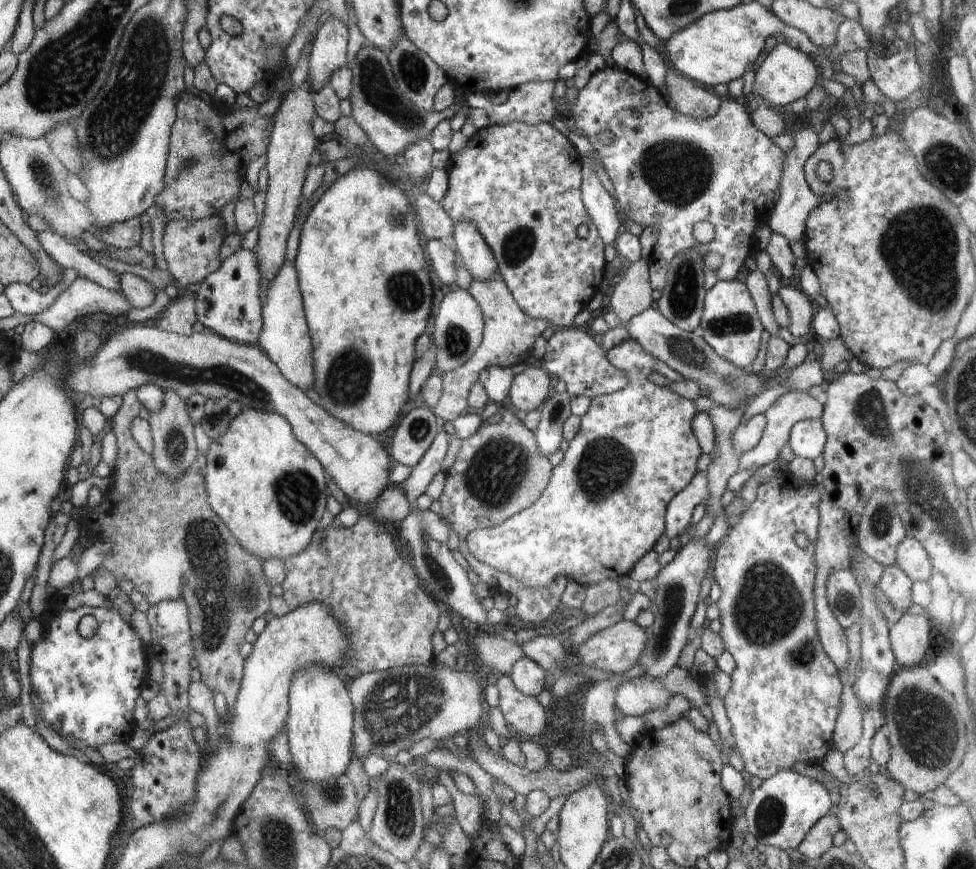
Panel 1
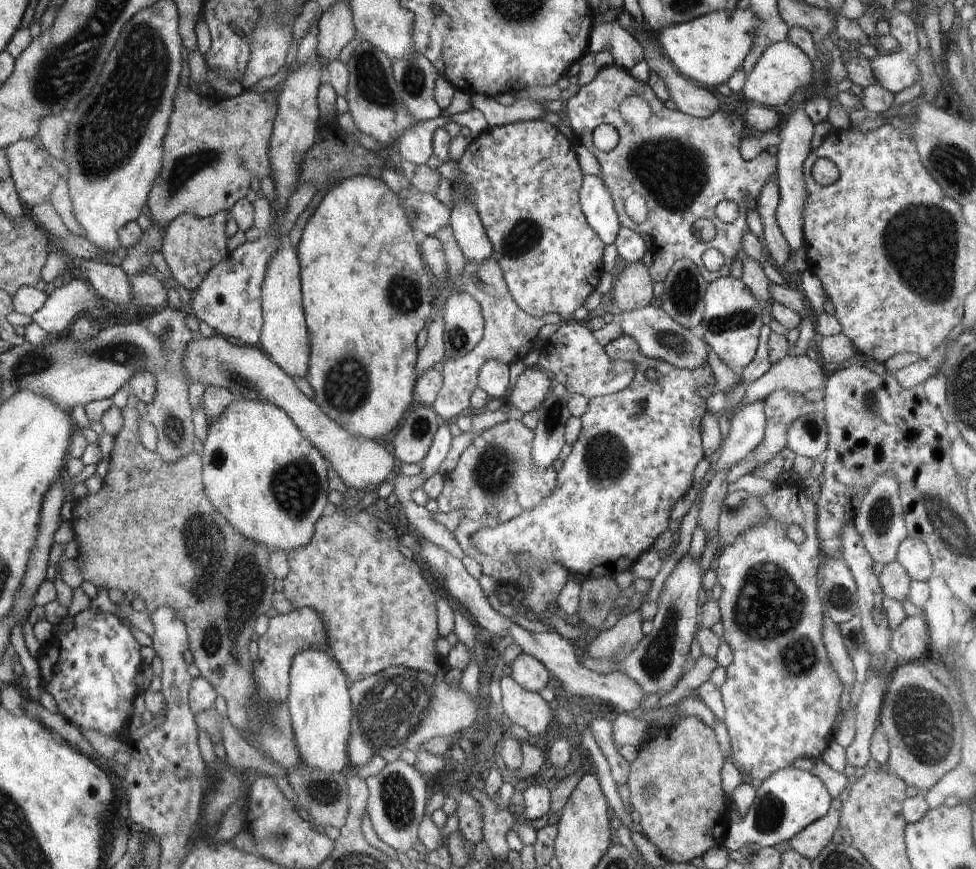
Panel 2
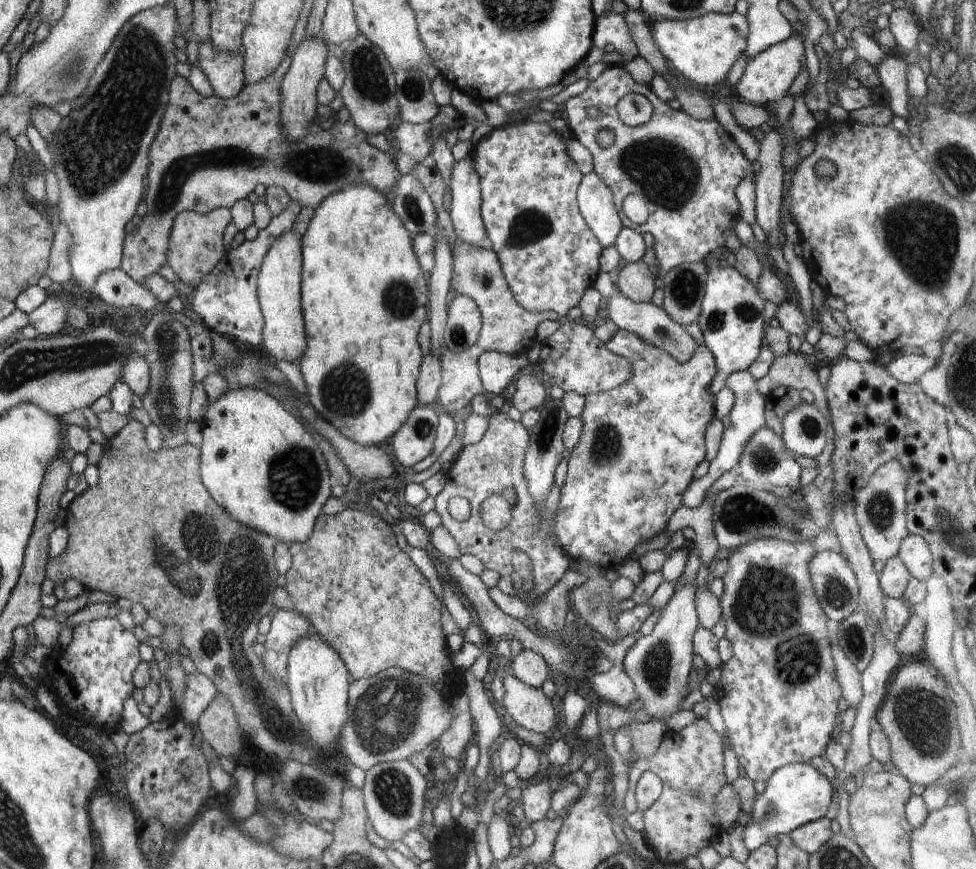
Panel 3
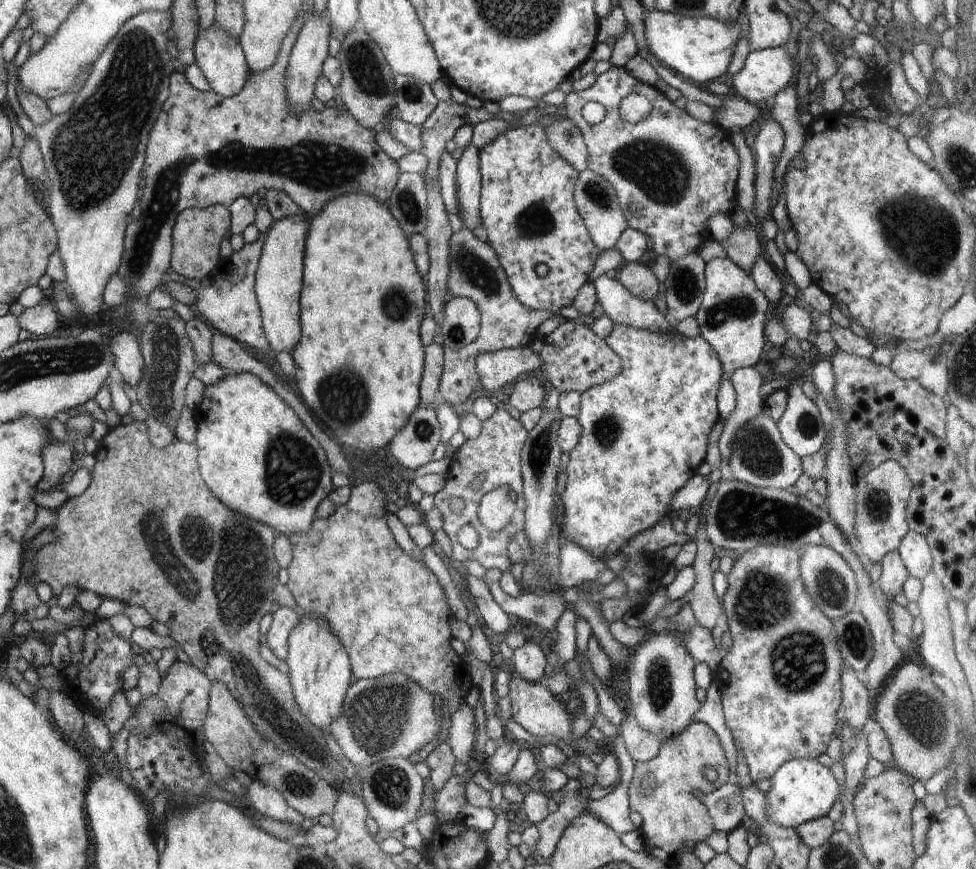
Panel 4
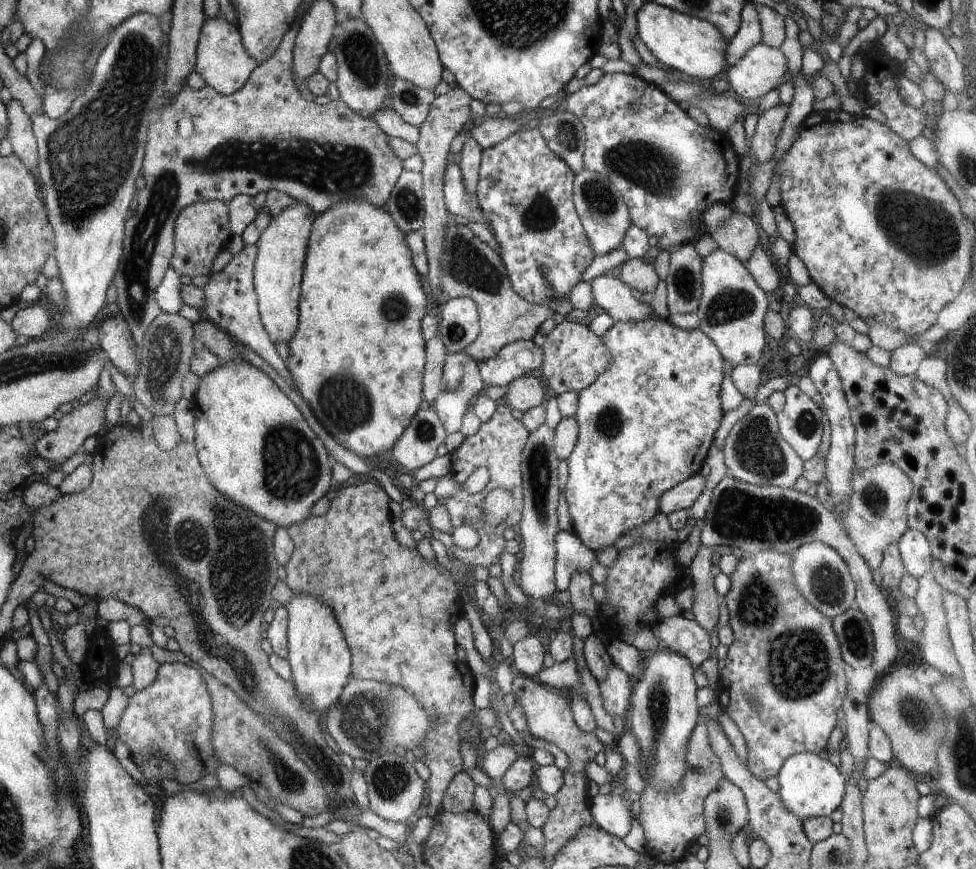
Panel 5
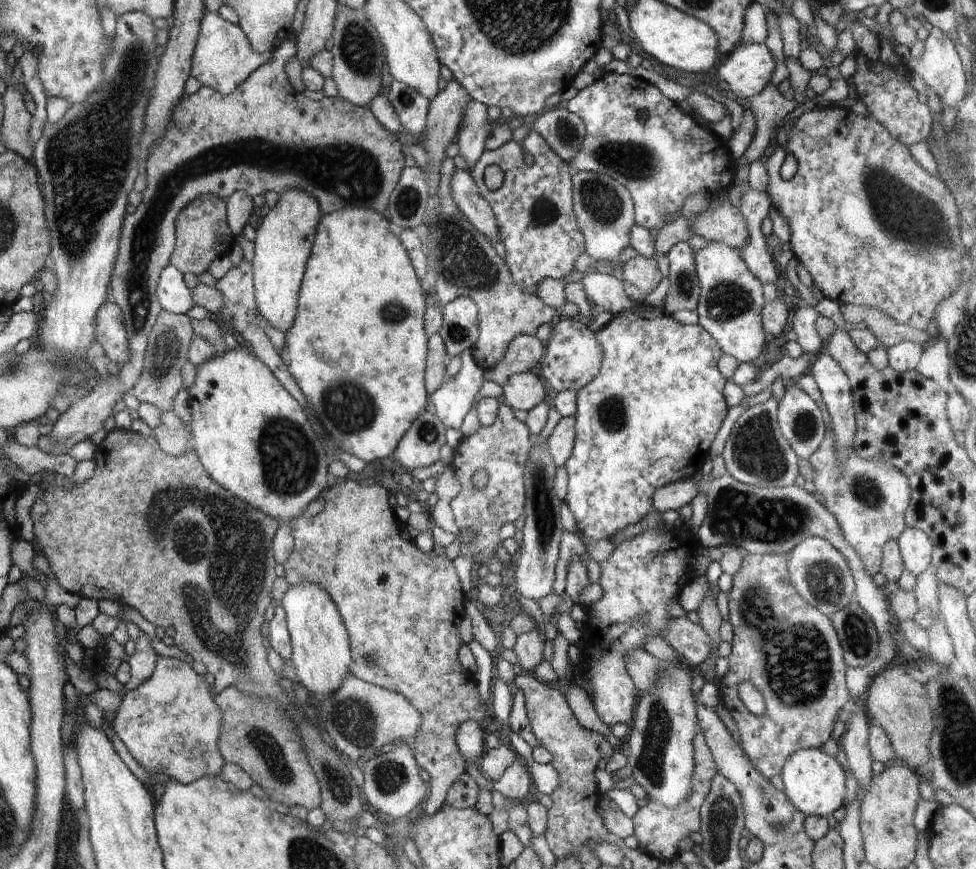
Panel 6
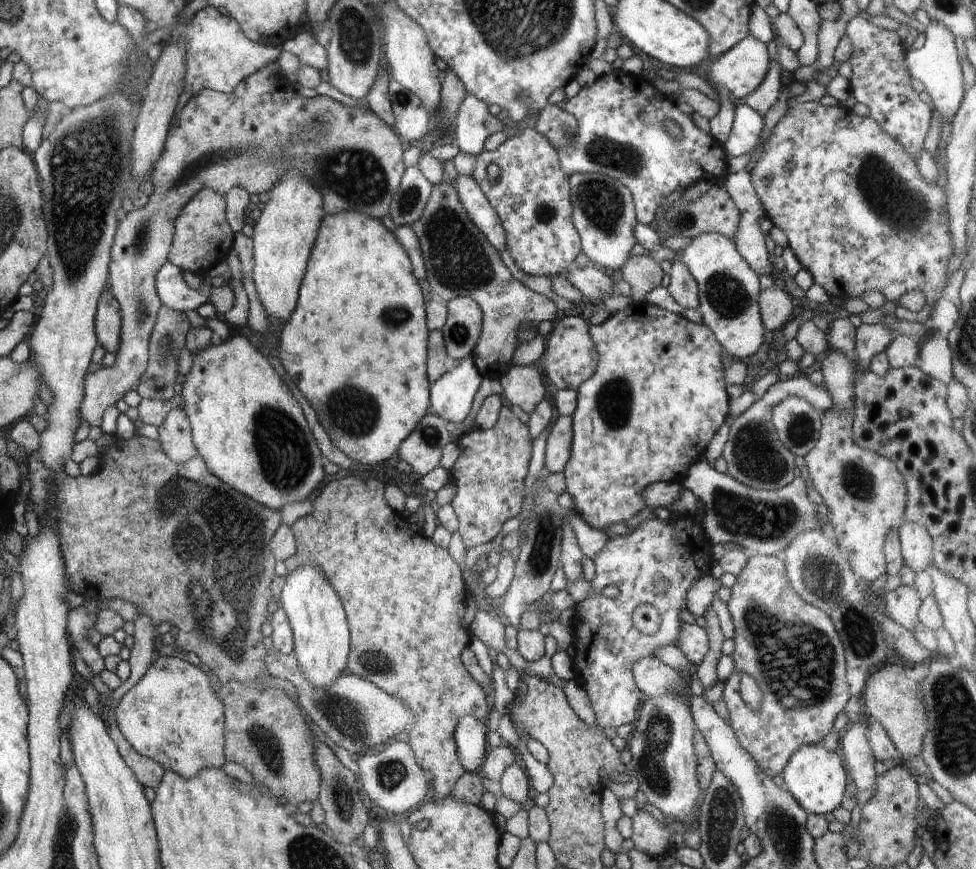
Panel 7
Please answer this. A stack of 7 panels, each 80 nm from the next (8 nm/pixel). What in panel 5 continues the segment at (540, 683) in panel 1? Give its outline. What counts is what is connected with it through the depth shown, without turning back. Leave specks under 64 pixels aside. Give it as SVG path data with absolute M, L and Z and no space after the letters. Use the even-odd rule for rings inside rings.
M530 634L513 644L510 662L517 674L536 679L537 674L543 669L544 653L538 637Z

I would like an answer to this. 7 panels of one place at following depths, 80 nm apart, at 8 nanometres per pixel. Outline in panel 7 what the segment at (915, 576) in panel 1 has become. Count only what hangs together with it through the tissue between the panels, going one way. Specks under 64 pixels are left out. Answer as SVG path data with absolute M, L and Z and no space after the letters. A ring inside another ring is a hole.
M905 520L899 528L903 561L915 573L926 570L933 562L933 540L930 533L920 525Z

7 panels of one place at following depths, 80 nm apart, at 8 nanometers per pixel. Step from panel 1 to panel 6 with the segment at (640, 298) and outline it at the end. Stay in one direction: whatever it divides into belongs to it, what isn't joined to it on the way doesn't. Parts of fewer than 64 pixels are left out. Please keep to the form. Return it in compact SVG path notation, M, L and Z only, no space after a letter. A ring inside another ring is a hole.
M636 255L627 260L622 266L624 280L634 284L644 294L650 294L662 280L662 273L658 269L656 257L646 258Z

